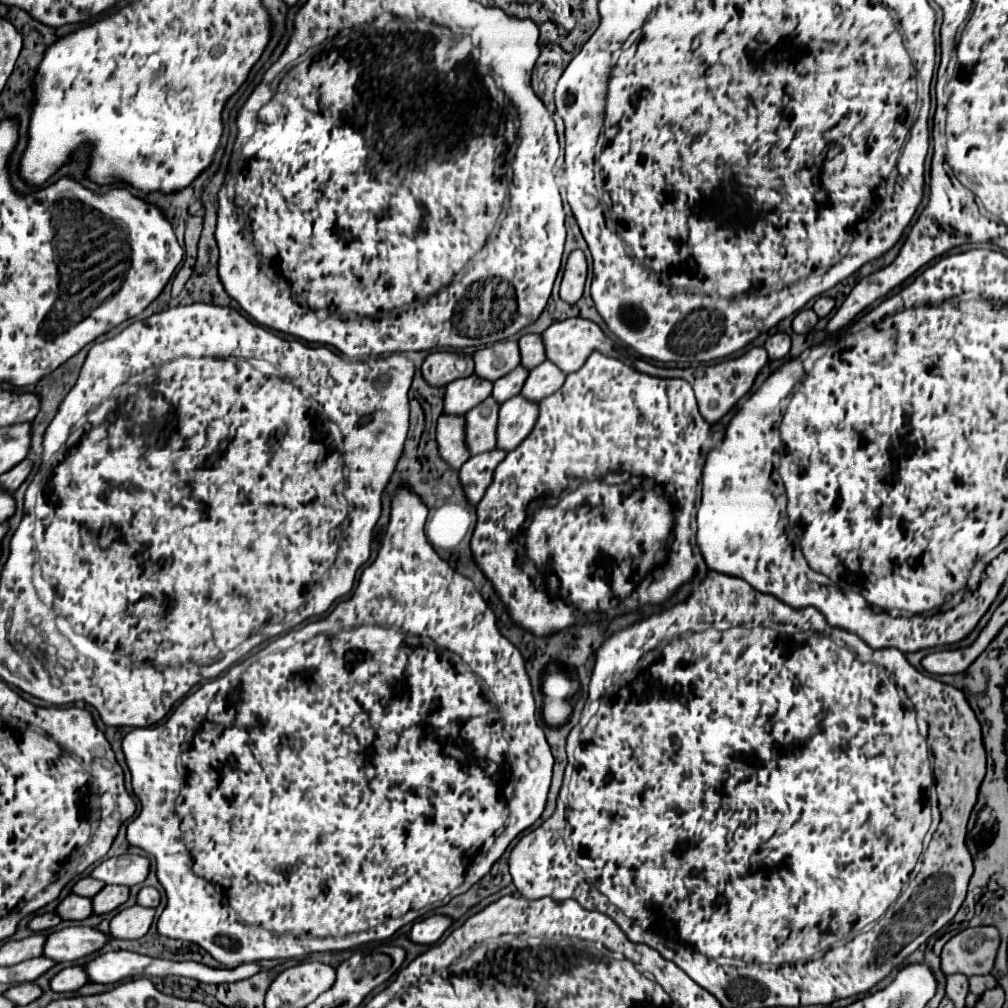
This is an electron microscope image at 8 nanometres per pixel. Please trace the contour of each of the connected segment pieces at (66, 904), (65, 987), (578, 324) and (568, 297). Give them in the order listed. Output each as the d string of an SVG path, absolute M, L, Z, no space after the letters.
M68 895L60 901L60 905L56 907L56 913L62 919L72 919L72 921L82 921L88 915L92 915L92 907L90 907L90 899L80 897L80 895Z
M66 967L50 979L50 989L56 993L74 993L84 983L88 983L88 979L82 967Z
M574 317L574 319L566 319L566 321L552 323L542 333L542 343L544 343L544 349L546 349L546 359L550 363L554 363L564 373L578 371L584 365L584 361L588 359L588 355L592 351L600 351L600 353L612 355L612 357L622 357L614 349L614 343L602 333L602 329L594 321L588 321L588 319L582 319L582 317Z
M572 251L566 269L564 269L564 279L560 285L560 297L566 303L576 303L582 297L586 283L586 259L582 251Z

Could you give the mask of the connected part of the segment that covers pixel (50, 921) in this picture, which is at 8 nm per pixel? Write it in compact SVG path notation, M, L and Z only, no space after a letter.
M42 913L42 915L34 915L30 921L28 921L28 929L34 931L34 933L40 933L40 931L46 931L46 929L52 929L60 923L60 917L56 913Z

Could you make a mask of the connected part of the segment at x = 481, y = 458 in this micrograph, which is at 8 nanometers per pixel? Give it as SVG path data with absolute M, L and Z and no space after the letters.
M488 451L488 453L480 453L470 457L458 471L460 483L464 487L464 495L468 499L468 503L476 505L478 499L482 499L486 487L490 485L494 467L506 457L504 451Z

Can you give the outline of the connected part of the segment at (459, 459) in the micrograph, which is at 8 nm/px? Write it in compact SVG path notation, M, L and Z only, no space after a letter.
M440 415L436 425L436 443L440 457L452 469L458 469L470 457L464 445L464 417Z

